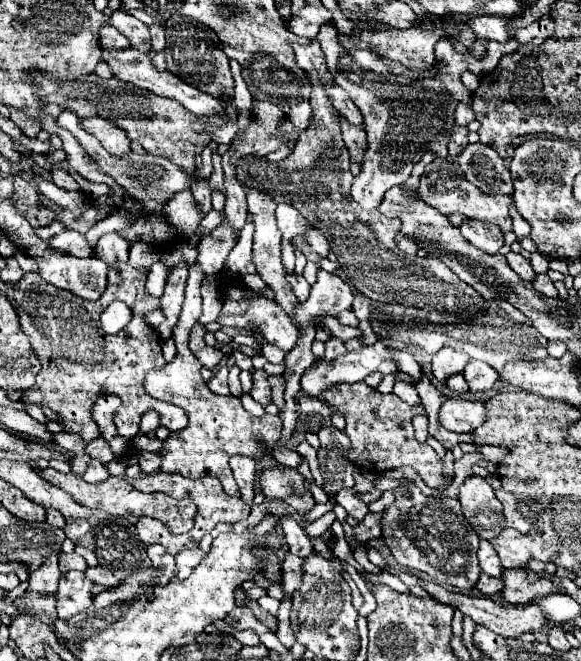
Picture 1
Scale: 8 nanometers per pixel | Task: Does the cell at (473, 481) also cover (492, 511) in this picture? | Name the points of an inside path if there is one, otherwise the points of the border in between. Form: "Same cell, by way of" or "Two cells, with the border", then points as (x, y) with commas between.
Same cell, by way of (483, 499)

